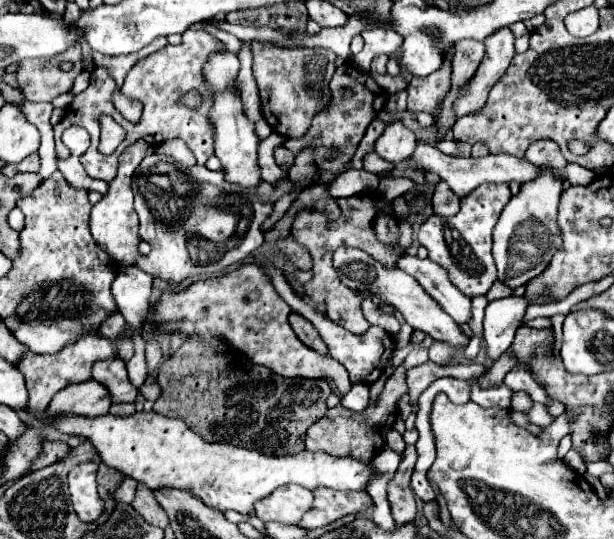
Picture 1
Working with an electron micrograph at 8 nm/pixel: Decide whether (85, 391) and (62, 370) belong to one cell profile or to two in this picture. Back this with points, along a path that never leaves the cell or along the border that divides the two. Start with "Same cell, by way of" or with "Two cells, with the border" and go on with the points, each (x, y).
Two cells, with the border (47, 409), (52, 398), (62, 388), (66, 388), (70, 384), (86, 382), (86, 380), (92, 379)

